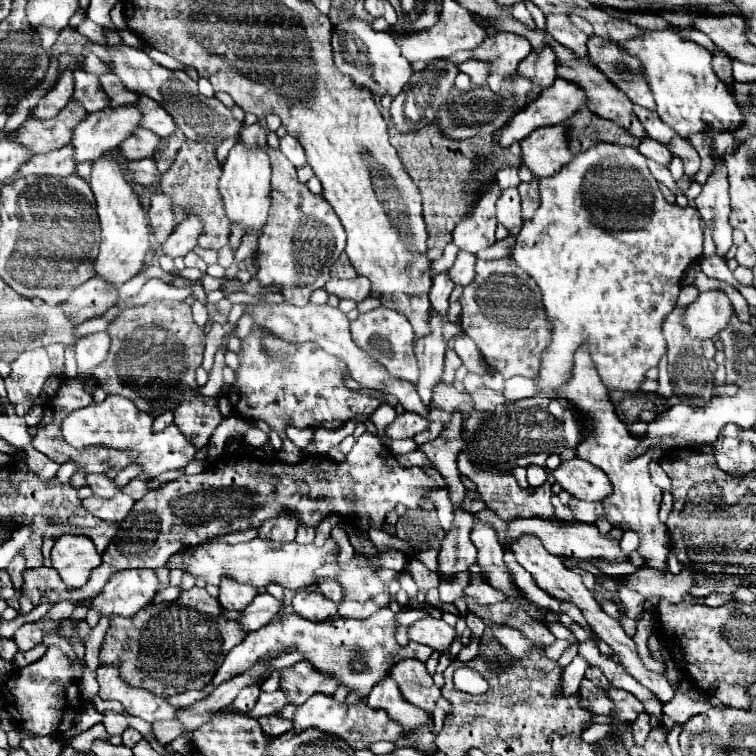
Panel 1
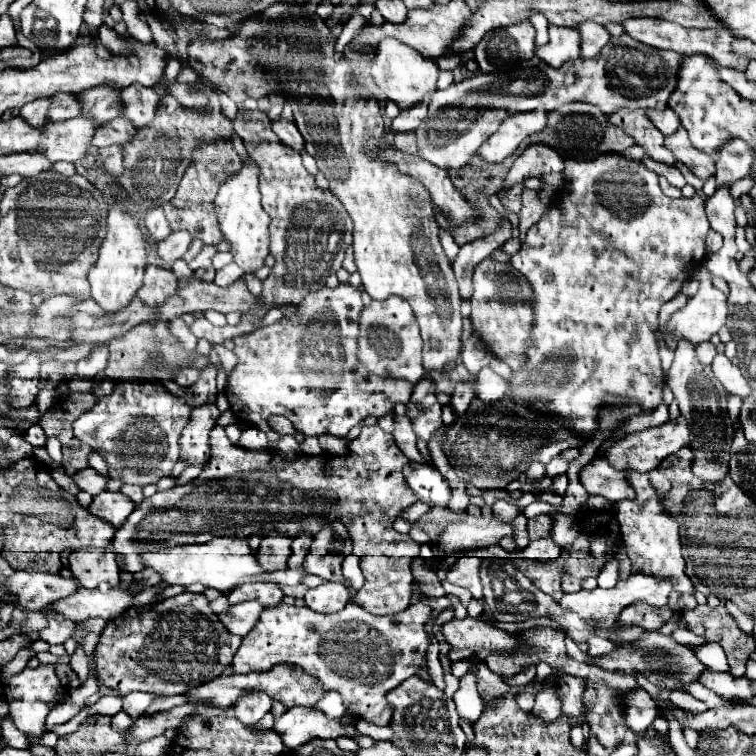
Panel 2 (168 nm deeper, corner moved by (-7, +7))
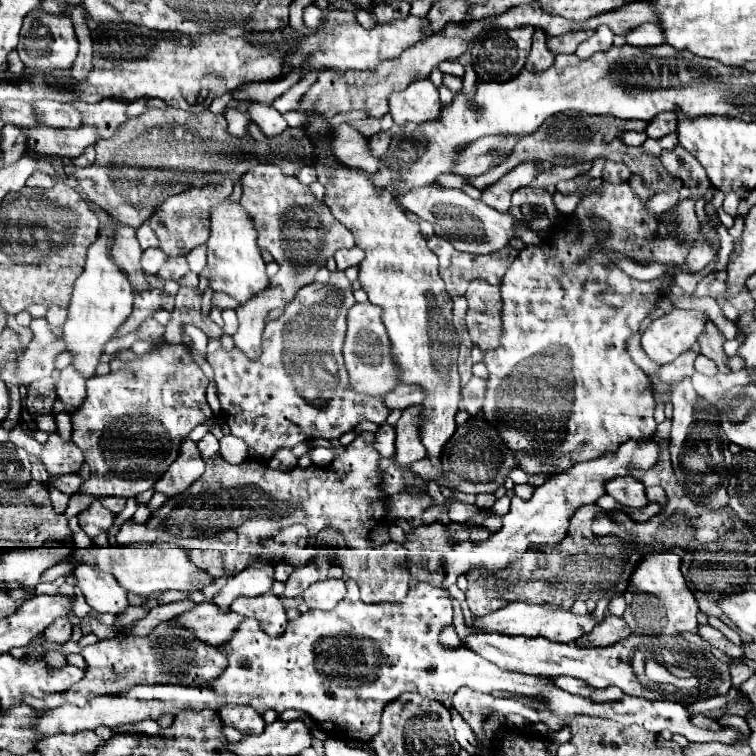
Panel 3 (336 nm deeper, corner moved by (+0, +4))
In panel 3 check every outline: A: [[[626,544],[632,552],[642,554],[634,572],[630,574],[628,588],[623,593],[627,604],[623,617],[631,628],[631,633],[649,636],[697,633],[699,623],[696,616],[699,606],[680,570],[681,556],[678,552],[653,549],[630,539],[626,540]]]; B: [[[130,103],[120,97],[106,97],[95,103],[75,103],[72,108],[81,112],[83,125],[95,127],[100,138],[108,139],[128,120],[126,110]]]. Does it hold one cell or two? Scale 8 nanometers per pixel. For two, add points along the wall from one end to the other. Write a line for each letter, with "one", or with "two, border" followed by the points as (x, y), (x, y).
A: one
B: one

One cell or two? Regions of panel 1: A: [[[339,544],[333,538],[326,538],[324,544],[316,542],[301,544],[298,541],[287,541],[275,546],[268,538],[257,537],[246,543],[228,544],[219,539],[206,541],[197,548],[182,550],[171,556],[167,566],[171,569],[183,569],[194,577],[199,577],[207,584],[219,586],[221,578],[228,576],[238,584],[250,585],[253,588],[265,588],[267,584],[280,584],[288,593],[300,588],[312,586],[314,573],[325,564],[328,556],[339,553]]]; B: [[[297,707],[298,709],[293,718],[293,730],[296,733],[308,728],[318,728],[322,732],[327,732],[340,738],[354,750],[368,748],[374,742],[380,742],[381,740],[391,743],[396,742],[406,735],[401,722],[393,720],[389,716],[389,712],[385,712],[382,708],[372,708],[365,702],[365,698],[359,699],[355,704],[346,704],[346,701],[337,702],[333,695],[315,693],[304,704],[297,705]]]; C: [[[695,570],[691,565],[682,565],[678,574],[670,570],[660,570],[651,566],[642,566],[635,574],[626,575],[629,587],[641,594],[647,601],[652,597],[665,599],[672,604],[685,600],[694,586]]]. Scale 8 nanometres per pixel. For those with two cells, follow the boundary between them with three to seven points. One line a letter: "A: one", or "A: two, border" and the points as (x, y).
A: one
B: one
C: one

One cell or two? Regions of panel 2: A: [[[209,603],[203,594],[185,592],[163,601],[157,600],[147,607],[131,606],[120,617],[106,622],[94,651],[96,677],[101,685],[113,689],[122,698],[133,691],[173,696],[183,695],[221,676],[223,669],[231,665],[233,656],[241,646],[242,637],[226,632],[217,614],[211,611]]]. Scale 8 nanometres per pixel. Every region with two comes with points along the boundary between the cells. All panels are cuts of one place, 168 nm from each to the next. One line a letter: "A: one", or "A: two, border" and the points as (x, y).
A: one

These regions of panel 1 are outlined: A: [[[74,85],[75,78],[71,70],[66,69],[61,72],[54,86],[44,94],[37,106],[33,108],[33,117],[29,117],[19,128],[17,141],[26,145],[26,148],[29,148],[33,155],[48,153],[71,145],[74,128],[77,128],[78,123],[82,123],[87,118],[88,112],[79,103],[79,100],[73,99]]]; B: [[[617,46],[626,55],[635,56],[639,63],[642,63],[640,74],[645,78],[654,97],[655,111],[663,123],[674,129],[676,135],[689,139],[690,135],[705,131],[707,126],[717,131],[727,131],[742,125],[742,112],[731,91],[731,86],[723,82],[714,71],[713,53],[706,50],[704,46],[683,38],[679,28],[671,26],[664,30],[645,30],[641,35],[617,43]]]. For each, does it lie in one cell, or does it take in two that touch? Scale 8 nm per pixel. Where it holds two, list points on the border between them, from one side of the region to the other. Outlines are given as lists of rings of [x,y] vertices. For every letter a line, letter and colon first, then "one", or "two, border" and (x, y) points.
A: two, border (72, 99), (56, 115), (49, 118), (33, 117)
B: one

